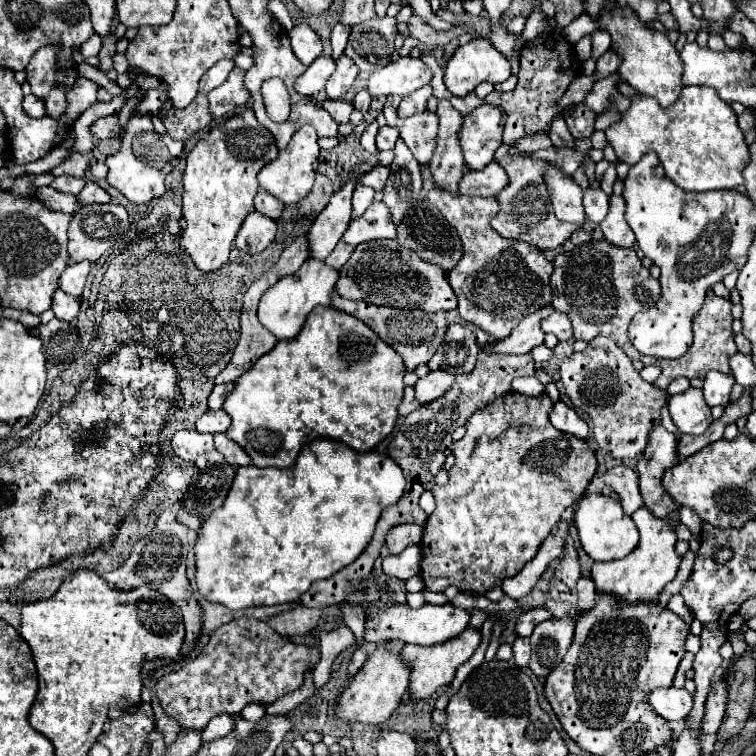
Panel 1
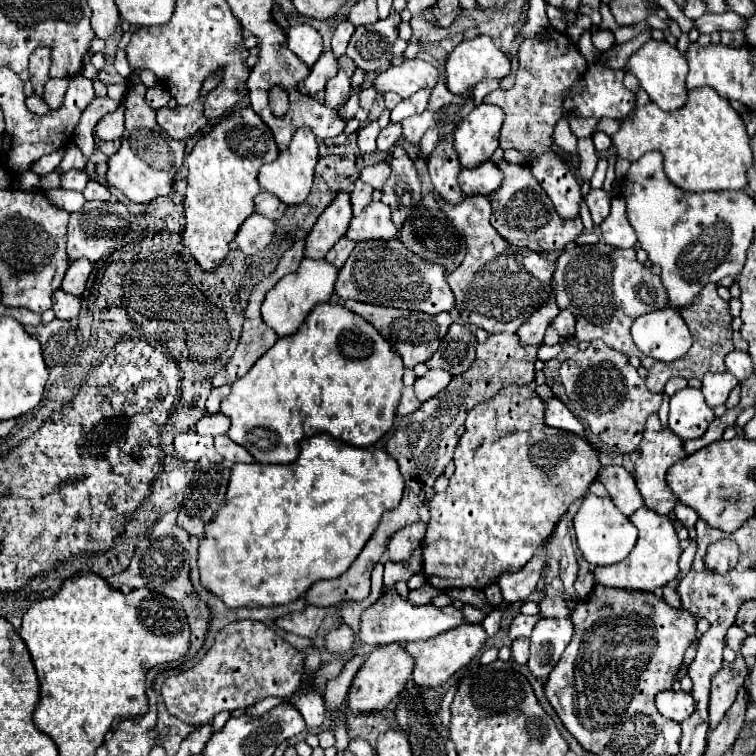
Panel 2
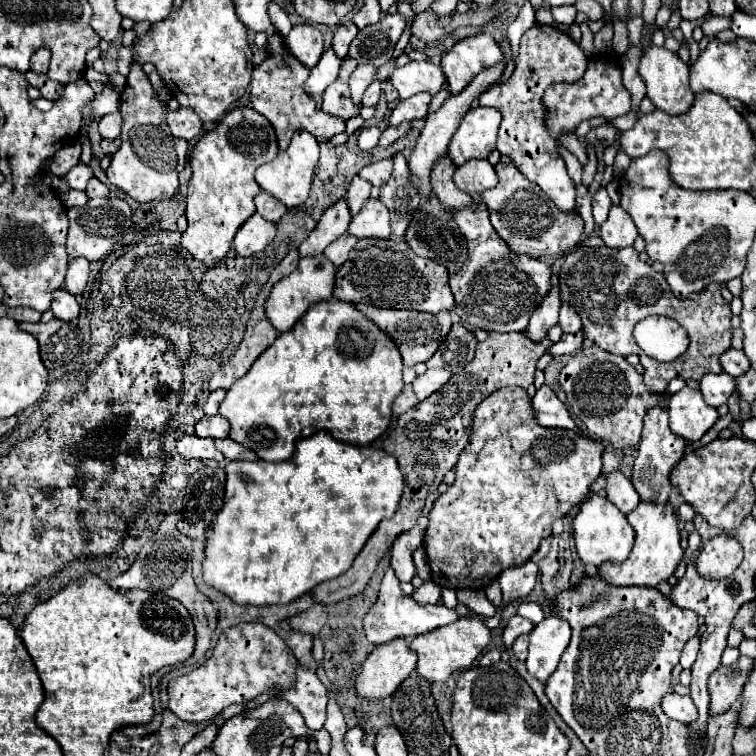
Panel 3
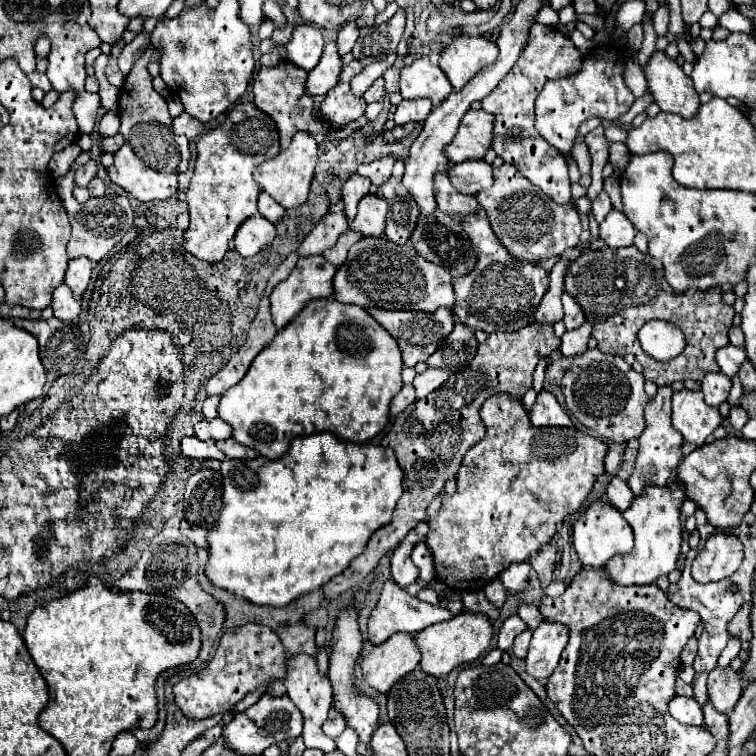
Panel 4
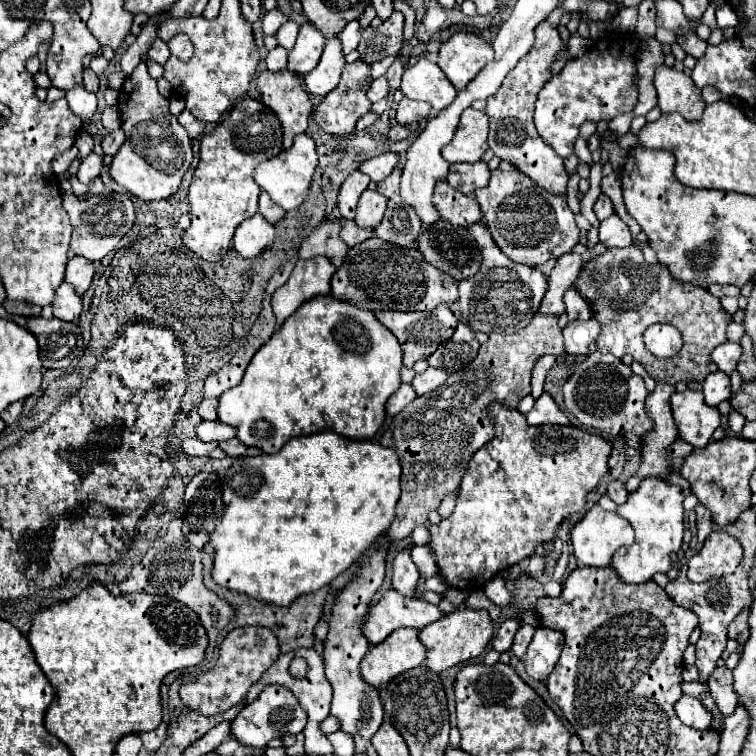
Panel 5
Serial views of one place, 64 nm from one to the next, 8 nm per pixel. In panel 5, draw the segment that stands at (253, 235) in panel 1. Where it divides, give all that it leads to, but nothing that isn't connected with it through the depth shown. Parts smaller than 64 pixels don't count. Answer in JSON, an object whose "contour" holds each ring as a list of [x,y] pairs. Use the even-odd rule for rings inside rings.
{"contour":[[[254,214],[252,218],[244,220],[234,234],[234,250],[244,258],[258,256],[266,246],[274,242],[274,226],[264,220],[264,216]]]}

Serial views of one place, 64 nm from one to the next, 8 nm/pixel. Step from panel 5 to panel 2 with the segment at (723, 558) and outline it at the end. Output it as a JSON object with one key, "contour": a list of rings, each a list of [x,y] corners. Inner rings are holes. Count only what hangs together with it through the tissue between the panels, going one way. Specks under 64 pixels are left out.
{"contour":[[[716,540],[708,546],[708,552],[704,556],[704,566],[712,572],[724,574],[736,566],[736,560],[740,558],[740,548],[734,540]]]}

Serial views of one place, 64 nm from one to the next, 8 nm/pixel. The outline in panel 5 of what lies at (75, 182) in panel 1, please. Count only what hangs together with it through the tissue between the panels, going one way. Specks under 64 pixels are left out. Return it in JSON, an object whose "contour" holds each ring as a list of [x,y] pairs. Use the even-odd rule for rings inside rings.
{"contour":[[[92,152],[92,154],[88,154],[88,156],[82,160],[82,164],[80,164],[76,176],[78,176],[80,182],[88,184],[92,178],[96,178],[96,176],[100,174],[102,166],[104,166],[104,164],[102,164],[102,156],[96,154],[96,152]]]}

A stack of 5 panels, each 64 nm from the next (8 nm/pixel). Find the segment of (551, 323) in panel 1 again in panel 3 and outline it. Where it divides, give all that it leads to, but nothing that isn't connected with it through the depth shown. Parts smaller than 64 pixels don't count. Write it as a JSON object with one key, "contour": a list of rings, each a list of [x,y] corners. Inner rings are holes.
{"contour":[[[562,304],[560,308],[560,326],[564,332],[578,332],[582,328],[580,316],[570,304]]]}

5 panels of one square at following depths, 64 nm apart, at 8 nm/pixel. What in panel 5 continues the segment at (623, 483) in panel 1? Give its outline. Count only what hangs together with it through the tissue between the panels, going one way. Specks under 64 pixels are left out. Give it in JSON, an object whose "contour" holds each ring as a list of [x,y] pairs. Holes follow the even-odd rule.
{"contour":[[[614,480],[614,482],[610,482],[608,484],[608,492],[606,492],[616,504],[624,504],[626,502],[626,498],[628,498],[628,492],[626,492],[626,488],[624,488],[624,484],[620,482],[620,480]]]}

